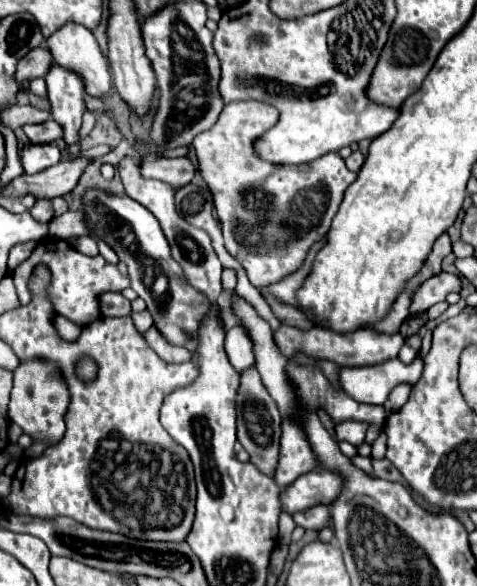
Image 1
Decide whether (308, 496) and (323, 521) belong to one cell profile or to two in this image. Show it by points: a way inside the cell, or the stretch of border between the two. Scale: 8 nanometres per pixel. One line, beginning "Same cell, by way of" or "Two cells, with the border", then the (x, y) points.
Two cells, with the border (292, 516), (293, 513), (306, 511), (307, 509), (314, 507), (315, 505), (325, 504), (330, 506)

